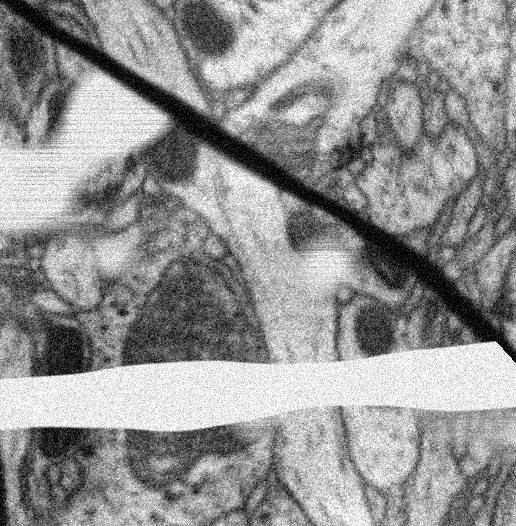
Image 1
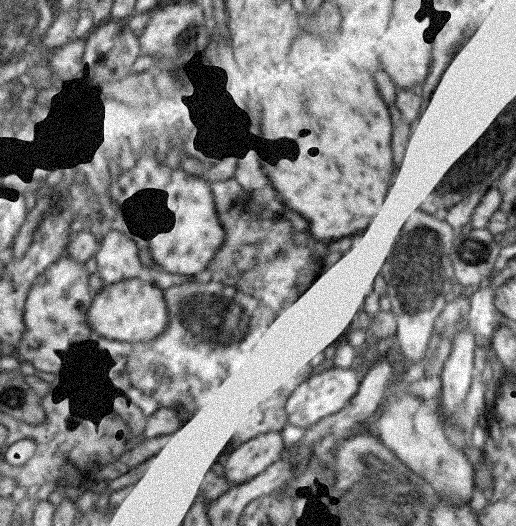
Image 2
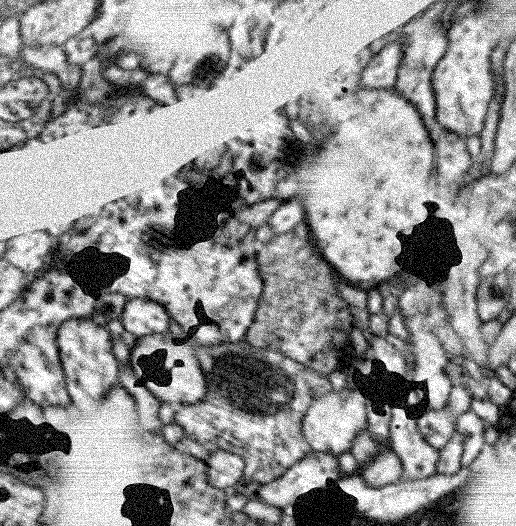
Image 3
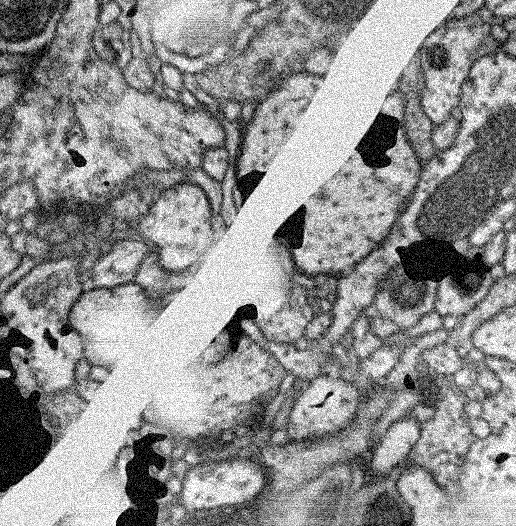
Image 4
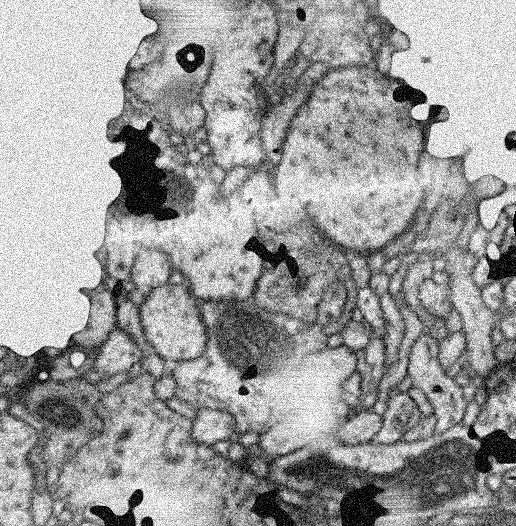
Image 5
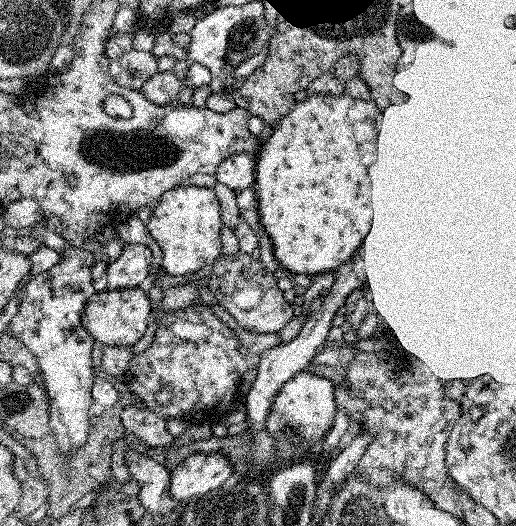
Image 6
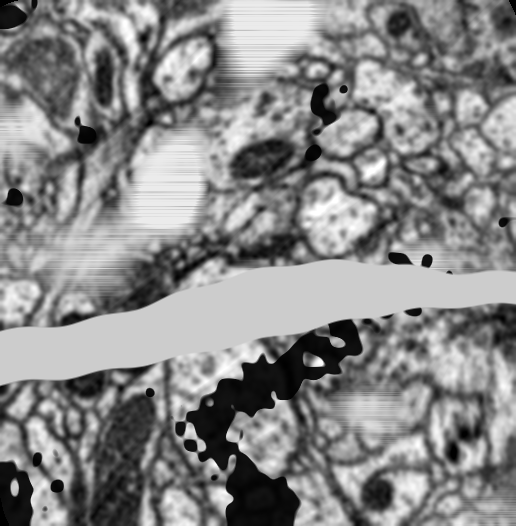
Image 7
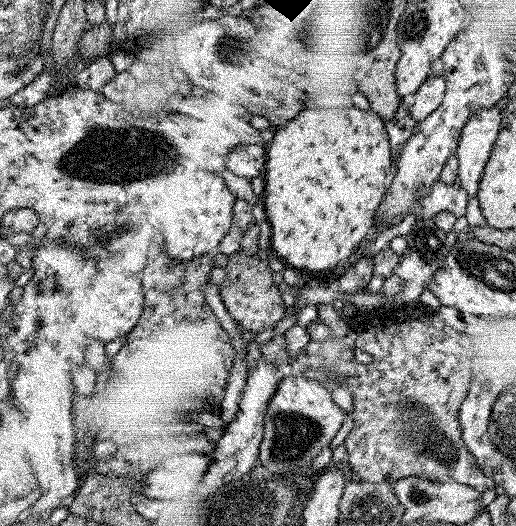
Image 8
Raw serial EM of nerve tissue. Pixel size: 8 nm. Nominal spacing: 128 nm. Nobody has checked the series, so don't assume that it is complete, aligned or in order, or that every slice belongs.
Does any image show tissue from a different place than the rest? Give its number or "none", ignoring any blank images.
1

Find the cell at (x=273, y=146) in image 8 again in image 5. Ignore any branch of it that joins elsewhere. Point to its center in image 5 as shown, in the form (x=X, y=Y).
(x=349, y=169)

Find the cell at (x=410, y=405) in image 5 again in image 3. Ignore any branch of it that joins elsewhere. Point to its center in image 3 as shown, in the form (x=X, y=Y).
(x=420, y=459)

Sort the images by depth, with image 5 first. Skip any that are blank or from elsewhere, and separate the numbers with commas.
5, 3, 2, 7, 4, 6, 8

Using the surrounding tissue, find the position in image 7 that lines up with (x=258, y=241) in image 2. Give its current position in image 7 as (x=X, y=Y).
(x=258, y=233)

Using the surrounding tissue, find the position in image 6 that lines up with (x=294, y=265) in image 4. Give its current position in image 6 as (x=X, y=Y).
(x=290, y=257)

